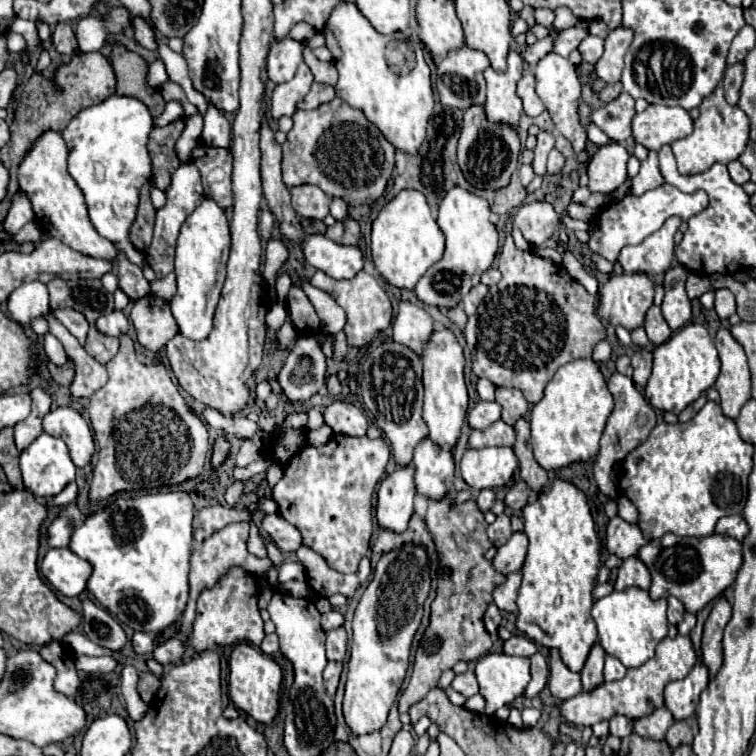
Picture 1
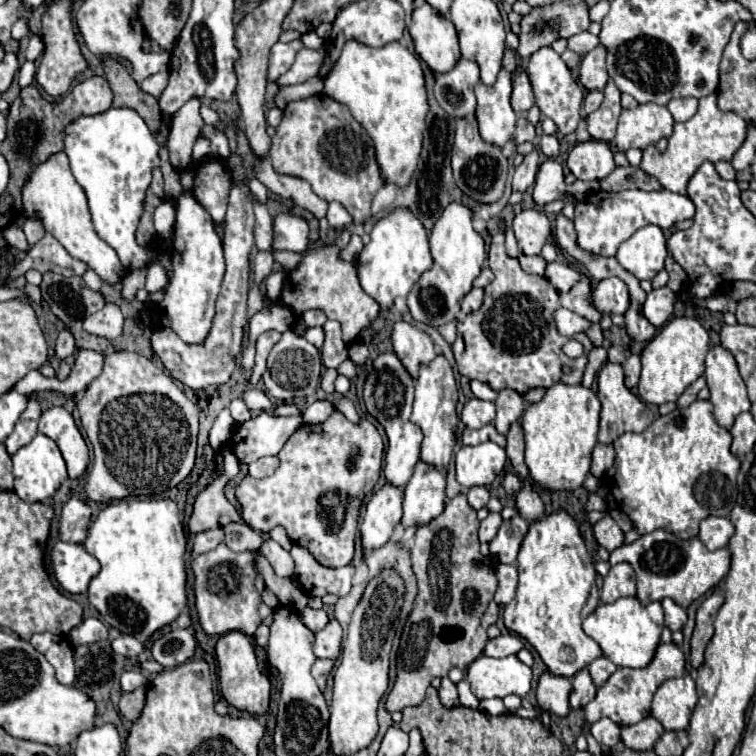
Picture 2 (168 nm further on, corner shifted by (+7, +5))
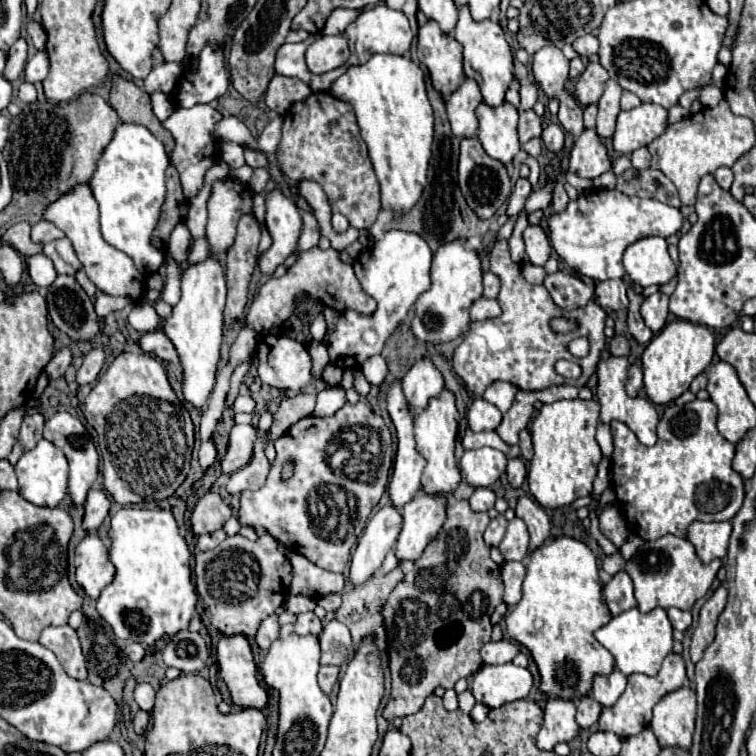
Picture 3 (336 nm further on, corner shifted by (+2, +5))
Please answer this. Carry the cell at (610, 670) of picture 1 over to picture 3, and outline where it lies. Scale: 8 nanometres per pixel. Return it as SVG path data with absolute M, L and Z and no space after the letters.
M615 668L609 676L597 676L595 684L593 684L593 698L603 706L603 708L611 708L619 696L623 694L627 686L627 678Z

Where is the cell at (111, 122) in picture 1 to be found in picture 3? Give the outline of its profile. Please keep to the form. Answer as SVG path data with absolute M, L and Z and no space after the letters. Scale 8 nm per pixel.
M119 124L89 182L101 210L101 232L105 242L125 252L145 276L157 272L165 262L165 254L151 244L151 234L165 202L167 166L169 156L165 154L163 144L145 126Z

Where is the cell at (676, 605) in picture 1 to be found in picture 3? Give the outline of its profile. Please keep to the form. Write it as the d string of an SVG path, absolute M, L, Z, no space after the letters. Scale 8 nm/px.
M669 608L667 610L667 618L671 622L671 626L675 630L687 630L691 626L691 612L685 612L685 610L677 610L677 608Z

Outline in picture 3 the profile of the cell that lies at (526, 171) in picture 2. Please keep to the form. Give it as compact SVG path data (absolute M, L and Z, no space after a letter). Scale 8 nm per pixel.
M519 178L517 184L515 184L515 188L513 188L513 192L511 192L509 204L507 204L507 216L509 216L509 218L517 216L517 214L523 210L525 200L529 198L529 194L531 194L531 184L529 184L529 180Z

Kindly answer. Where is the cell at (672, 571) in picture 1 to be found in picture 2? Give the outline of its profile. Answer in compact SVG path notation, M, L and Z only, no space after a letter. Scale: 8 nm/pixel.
M654 530L652 534L640 536L632 544L624 544L610 552L610 564L628 562L636 570L638 600L646 606L650 602L660 602L662 598L672 598L682 608L688 608L696 598L704 596L712 586L716 586L730 572L730 552L728 548L718 548L714 552L706 550L700 538L680 540L666 530Z

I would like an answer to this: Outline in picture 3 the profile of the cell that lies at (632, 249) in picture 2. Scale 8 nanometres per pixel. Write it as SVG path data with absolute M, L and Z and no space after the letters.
M659 236L641 238L631 244L623 254L623 266L631 282L641 288L651 284L663 286L677 274L677 266L667 252L667 242Z

